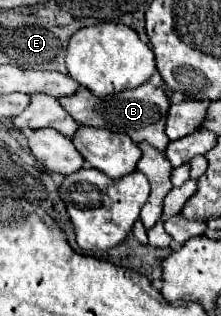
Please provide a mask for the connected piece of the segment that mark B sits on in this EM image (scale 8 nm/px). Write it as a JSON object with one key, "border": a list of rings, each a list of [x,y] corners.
{"border":[[[143,83],[135,89],[127,89],[109,97],[95,97],[91,91],[85,87],[77,89],[77,93],[67,95],[67,97],[57,97],[63,109],[79,123],[79,125],[89,125],[89,127],[101,127],[117,133],[129,135],[135,143],[149,141],[157,149],[165,149],[169,143],[165,135],[165,121],[167,121],[167,109],[169,109],[169,99],[163,93],[161,87],[153,87],[149,83]]]}

